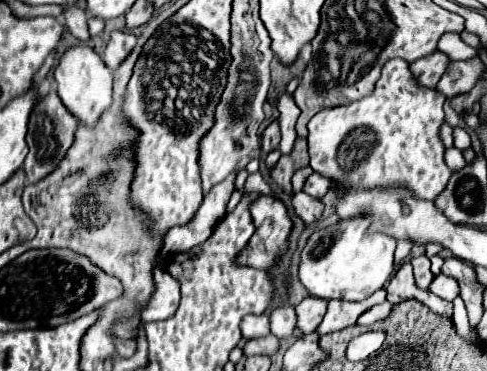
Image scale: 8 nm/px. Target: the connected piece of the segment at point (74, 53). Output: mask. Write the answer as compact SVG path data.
M76 46L66 50L62 56L54 78L58 82L58 96L62 104L68 108L68 112L84 126L92 128L98 124L100 116L110 108L112 104L112 72L106 68L102 58L90 48L90 46Z

